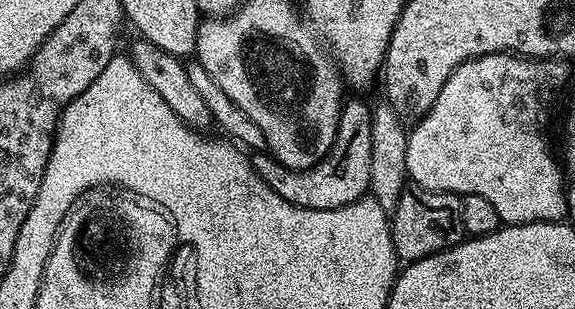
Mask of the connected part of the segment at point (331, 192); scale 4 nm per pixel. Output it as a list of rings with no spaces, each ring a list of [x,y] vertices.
[[[347,100],[342,107],[338,120],[336,139],[332,147],[312,167],[307,169],[290,169],[275,157],[265,152],[255,152],[250,157],[252,167],[280,199],[299,205],[305,209],[335,209],[350,205],[353,201],[367,196],[370,180],[368,167],[372,164],[372,109],[362,101]]]

